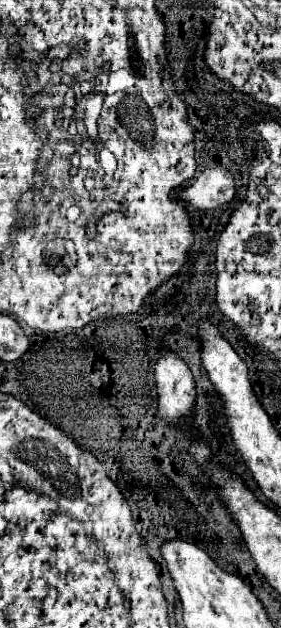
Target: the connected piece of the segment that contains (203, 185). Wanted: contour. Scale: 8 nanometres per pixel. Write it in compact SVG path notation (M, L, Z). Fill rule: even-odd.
M211 166L203 170L187 188L179 190L179 200L187 206L213 210L221 204L231 202L235 198L235 192L237 186L233 174L223 166Z

